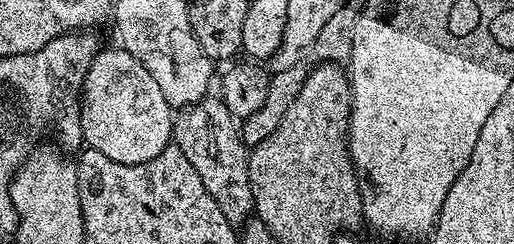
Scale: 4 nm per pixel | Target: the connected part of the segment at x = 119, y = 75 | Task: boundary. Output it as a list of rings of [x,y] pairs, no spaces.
[[[122,46],[114,47],[100,49],[86,72],[80,96],[84,143],[107,158],[147,162],[172,141],[173,109],[144,64]]]

